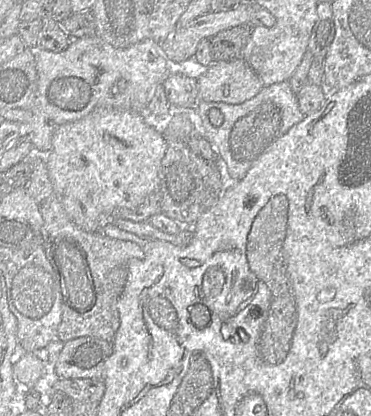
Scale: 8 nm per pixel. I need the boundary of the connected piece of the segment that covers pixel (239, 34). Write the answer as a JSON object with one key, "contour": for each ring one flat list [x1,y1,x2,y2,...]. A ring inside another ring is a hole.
{"contour":[[243,24,220,31,210,38,212,62,241,58,241,53,252,34,252,26]]}

